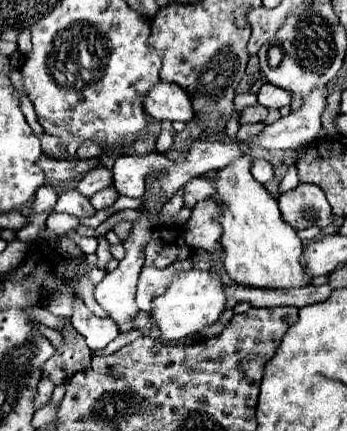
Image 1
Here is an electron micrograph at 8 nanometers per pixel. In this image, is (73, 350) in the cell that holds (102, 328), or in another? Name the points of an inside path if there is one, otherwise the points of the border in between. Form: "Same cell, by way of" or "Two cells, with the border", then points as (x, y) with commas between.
Two cells, with the border (69, 322), (71, 326), (74, 326), (74, 329), (78, 331), (80, 335), (82, 335), (83, 340), (86, 340), (87, 348), (90, 348), (91, 352)

